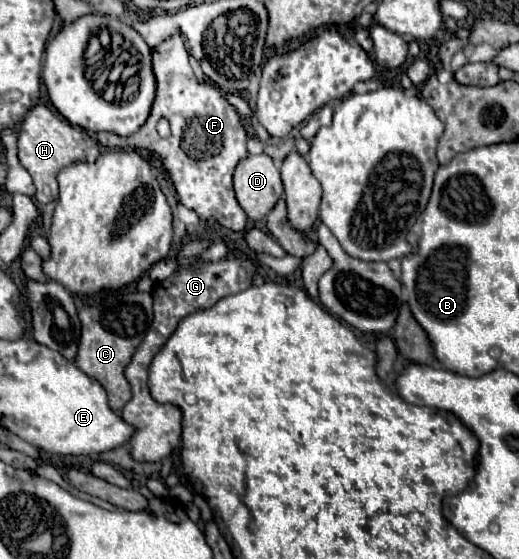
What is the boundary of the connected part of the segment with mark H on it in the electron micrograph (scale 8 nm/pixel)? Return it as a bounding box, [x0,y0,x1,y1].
[19,104,99,204]

